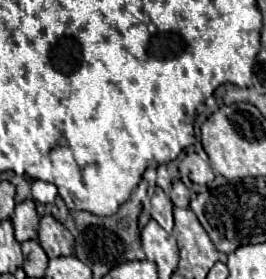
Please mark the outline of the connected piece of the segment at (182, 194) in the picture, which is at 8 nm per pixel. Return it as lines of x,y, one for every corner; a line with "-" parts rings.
176,181
173,183
170,198
174,206
182,208
188,207
190,203
190,195
190,190
182,181

